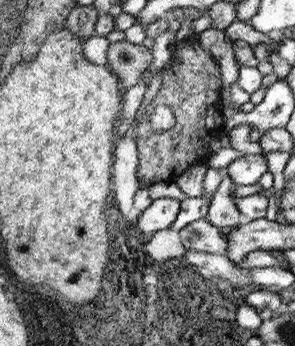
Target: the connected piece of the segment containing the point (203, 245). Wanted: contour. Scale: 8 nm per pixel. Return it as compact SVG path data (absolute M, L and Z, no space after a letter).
M209 216L195 219L178 233L186 250L207 252L207 254L228 254L228 238L225 226L209 221Z

